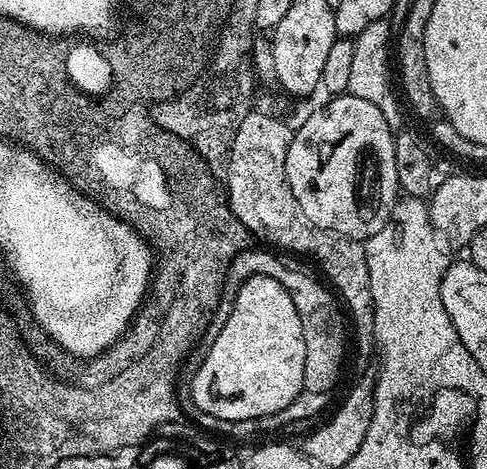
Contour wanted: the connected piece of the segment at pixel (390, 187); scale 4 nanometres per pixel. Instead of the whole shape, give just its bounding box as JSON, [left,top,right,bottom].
[286,95,400,239]

